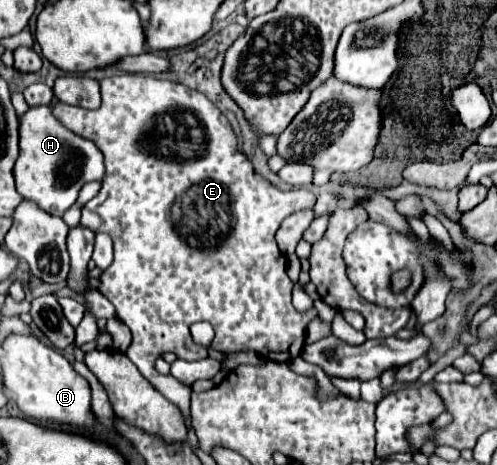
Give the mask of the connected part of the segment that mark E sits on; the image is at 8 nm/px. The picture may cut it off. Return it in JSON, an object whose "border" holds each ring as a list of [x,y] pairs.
{"border":[[[118,74],[118,76],[106,76],[100,80],[100,92],[102,92],[102,106],[98,110],[84,110],[84,108],[74,108],[68,104],[58,102],[54,106],[56,118],[70,128],[72,132],[90,138],[96,142],[96,146],[100,148],[100,152],[104,154],[104,164],[106,164],[106,176],[102,180],[102,188],[100,192],[82,206],[82,220],[80,224],[90,228],[92,232],[106,232],[112,240],[114,240],[114,262],[112,266],[108,266],[102,276],[100,276],[100,292],[114,304],[116,308],[116,316],[130,328],[132,332],[132,344],[126,350],[126,356],[138,366],[138,370],[152,385],[167,398],[172,404],[176,404],[180,408],[180,412],[184,414],[184,418],[190,416],[190,388],[186,388],[186,384],[180,384],[174,376],[170,374],[160,374],[158,370],[152,371],[154,360],[158,356],[162,356],[164,352],[174,352],[178,358],[184,360],[202,360],[206,358],[208,348],[200,346],[192,340],[190,334],[190,326],[194,322],[206,320],[212,324],[216,336],[212,342],[214,350],[220,352],[244,352],[244,350],[254,350],[256,354],[260,354],[266,360],[276,360],[276,362],[290,362],[296,356],[300,356],[302,346],[304,346],[304,334],[306,334],[306,326],[318,316],[316,308],[312,307],[308,312],[296,312],[296,308],[292,306],[290,294],[292,294],[292,280],[286,274],[286,256],[278,250],[276,242],[274,242],[274,234],[280,226],[280,222],[290,216],[296,210],[304,210],[306,208],[306,188],[294,188],[288,192],[282,192],[278,188],[274,188],[266,178],[256,176],[256,172],[252,170],[250,160],[238,150],[238,138],[232,132],[226,116],[214,108],[214,104],[202,96],[202,92],[192,90],[184,84],[166,80],[166,78],[156,78],[150,74]]]}

